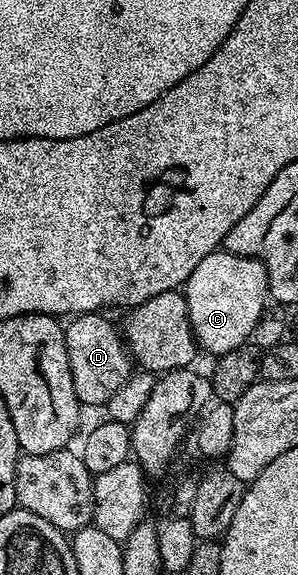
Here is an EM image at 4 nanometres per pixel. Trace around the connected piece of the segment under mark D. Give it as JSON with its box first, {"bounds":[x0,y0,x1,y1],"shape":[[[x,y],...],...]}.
{"bounds":[63,312,133,408],"shape":[[[92,312],[90,314],[77,314],[70,319],[71,323],[66,323],[63,335],[65,336],[65,348],[69,352],[69,372],[73,372],[73,388],[77,392],[80,403],[84,407],[87,406],[99,406],[99,408],[106,407],[109,396],[113,396],[113,392],[117,392],[117,388],[121,388],[121,384],[125,384],[125,380],[129,380],[129,376],[133,372],[133,359],[128,351],[126,341],[121,333],[118,325],[114,326],[109,319],[106,318],[106,313],[103,312]]]}

